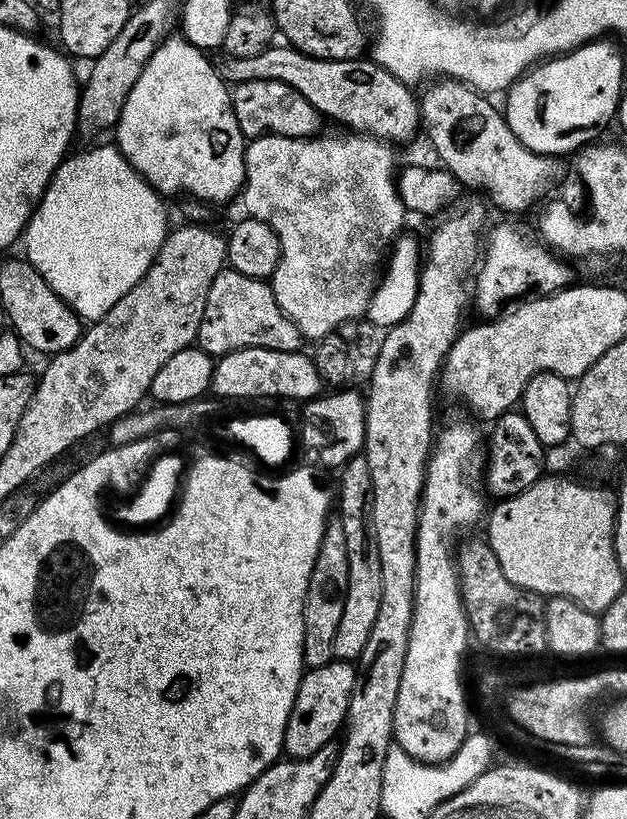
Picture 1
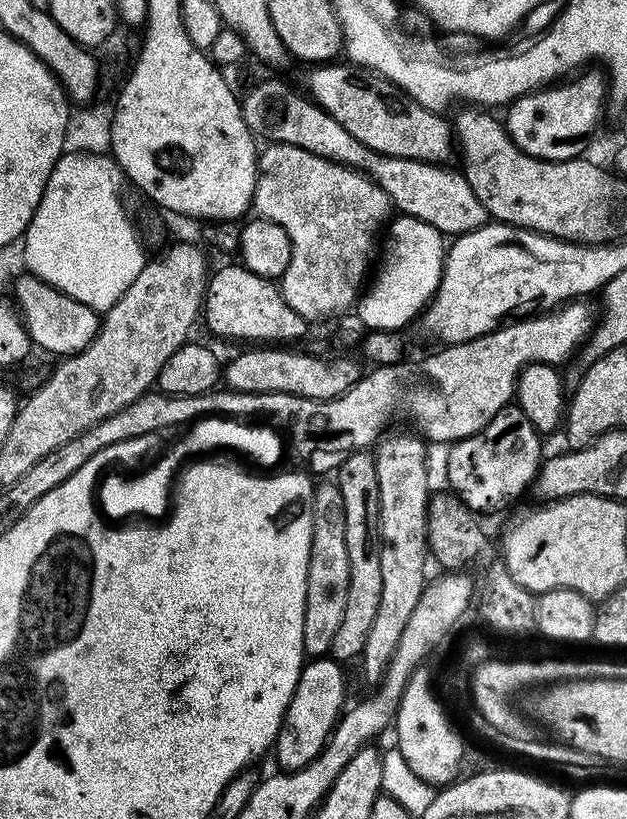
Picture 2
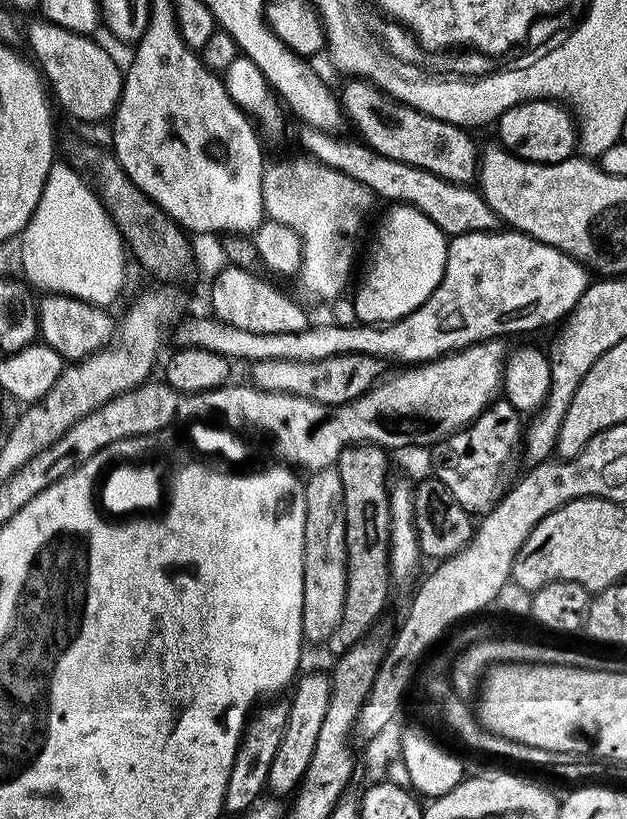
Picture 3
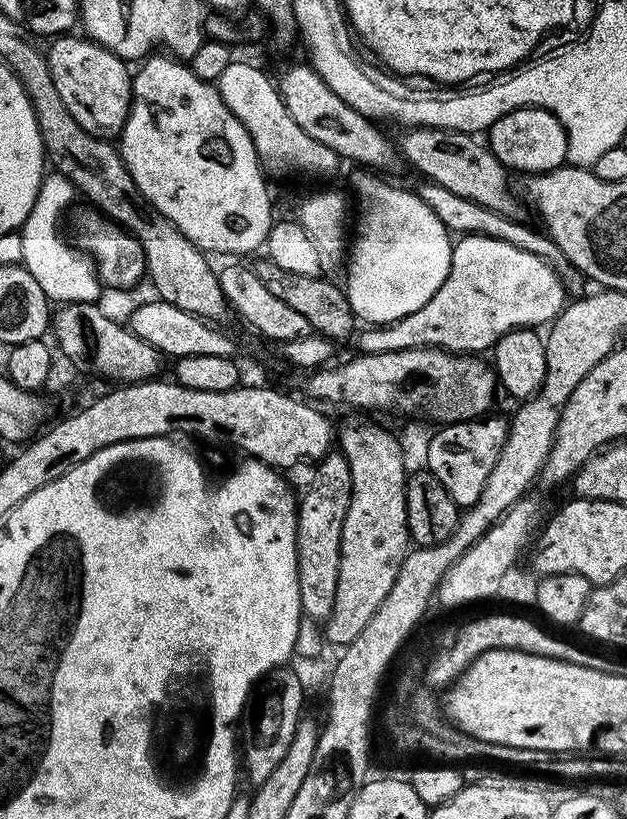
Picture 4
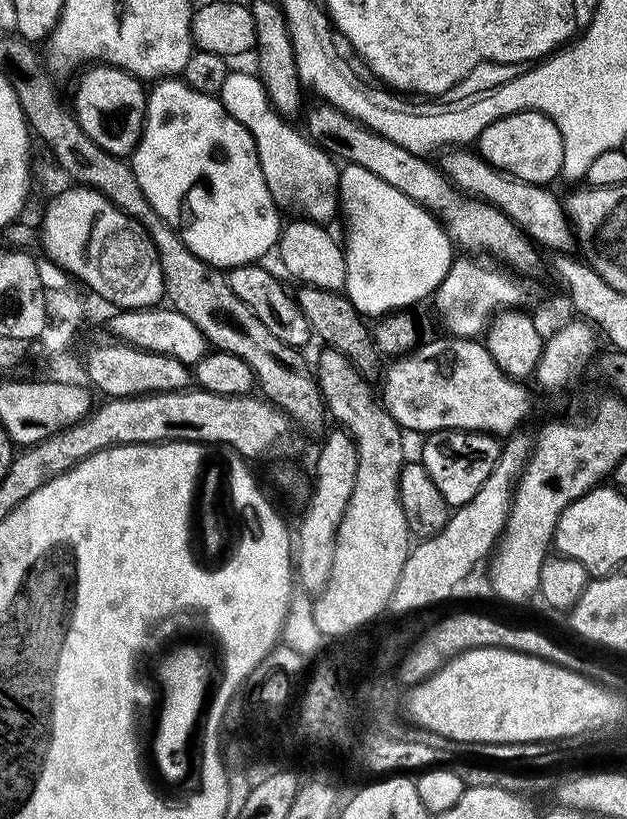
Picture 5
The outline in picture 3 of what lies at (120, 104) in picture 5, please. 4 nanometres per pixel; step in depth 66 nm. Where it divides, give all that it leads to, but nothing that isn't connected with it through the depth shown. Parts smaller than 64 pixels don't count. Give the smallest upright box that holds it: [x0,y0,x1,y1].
[26,18,124,124]

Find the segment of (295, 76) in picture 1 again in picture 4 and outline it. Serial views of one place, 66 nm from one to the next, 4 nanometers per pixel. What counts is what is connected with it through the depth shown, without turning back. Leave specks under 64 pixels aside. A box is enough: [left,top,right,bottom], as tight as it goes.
[398,128,525,220]

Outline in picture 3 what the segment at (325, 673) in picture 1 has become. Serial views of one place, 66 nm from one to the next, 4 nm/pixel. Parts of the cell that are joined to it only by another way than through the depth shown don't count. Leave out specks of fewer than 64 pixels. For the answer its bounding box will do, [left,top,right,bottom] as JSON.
[268,672,332,798]

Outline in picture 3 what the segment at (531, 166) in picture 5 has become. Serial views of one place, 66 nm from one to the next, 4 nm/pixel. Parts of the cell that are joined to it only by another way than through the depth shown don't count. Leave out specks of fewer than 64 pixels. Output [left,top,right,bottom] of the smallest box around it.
[499,100,578,164]

